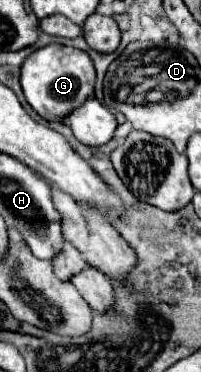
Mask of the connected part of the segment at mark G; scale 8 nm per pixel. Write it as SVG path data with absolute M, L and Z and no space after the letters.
M45 45L31 53L21 67L21 87L27 103L47 121L59 121L81 107L95 87L95 67L91 57L75 47Z

